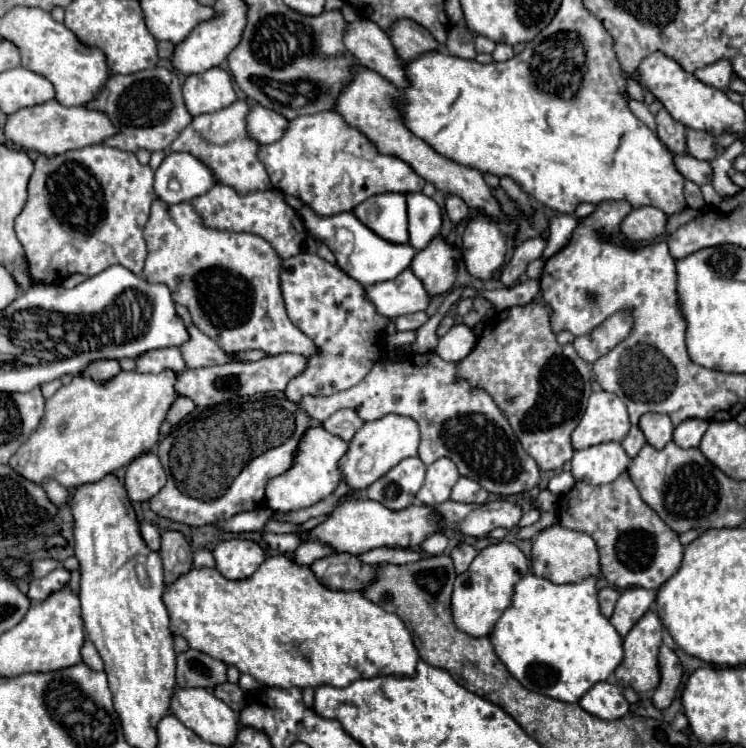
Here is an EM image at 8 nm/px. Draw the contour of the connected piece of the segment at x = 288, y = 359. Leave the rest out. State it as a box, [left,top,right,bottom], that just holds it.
[175,353,307,407]

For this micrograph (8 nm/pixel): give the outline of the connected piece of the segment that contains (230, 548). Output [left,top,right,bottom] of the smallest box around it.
[213,541,265,579]

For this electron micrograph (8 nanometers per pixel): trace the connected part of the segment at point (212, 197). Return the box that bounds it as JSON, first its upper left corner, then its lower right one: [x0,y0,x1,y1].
[191,183,307,259]

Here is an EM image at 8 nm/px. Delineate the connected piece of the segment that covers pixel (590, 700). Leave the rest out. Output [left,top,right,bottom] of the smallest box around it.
[579,681,629,721]

